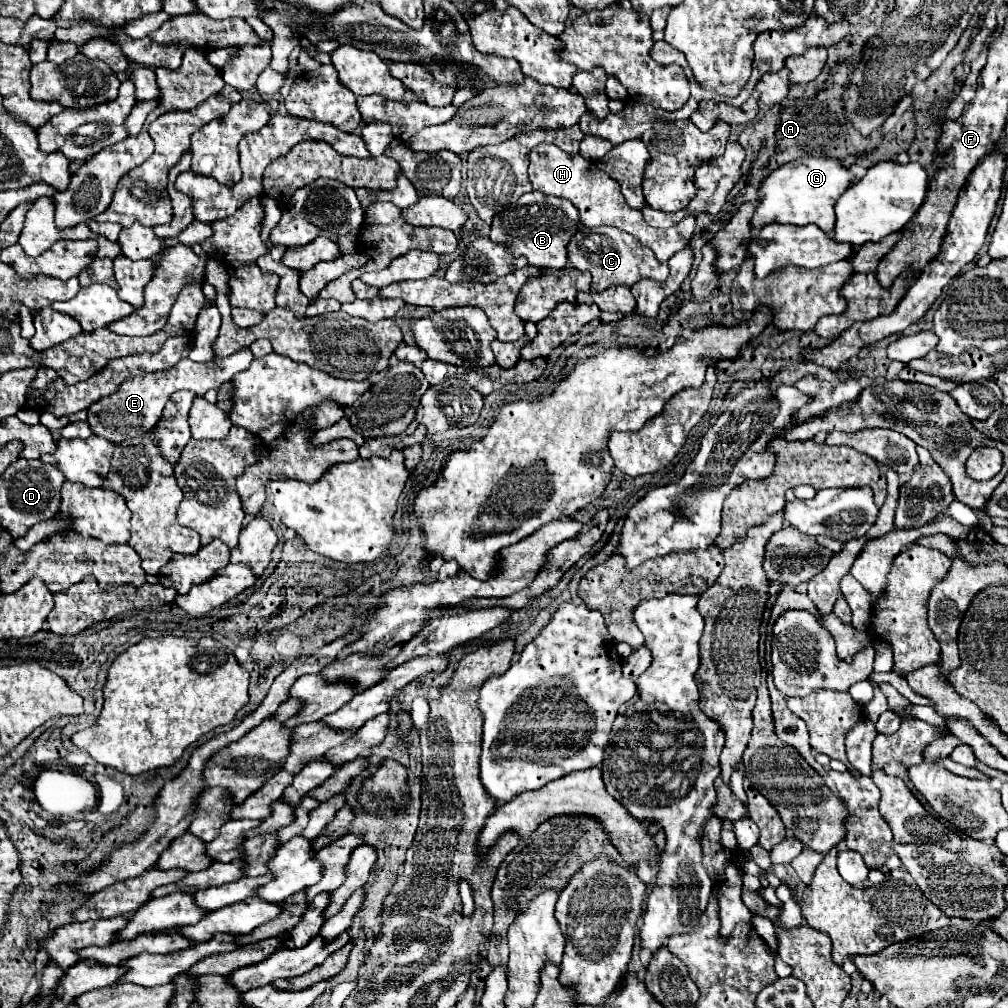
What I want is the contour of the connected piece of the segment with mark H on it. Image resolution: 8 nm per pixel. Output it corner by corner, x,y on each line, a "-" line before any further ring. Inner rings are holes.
540,144
530,152
530,168
528,168
530,184
534,190
544,192
548,196
558,196
570,200
578,212
580,212
580,222
588,228
592,226
616,226
624,232
634,234
644,246
652,248
656,258
660,262
666,262
672,254
676,254
684,244
690,242
692,232
694,232
694,216
686,216
676,225
668,230
658,230
646,224
642,210
628,208
628,202
624,200
620,192
620,184
612,180
606,172
598,170
598,166
592,160
584,160
580,154
566,154
554,144

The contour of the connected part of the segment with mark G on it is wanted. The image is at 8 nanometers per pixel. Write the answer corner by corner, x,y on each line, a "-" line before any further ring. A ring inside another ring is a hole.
796,158
794,162
788,162
774,172
768,174
768,178
760,184
760,202
756,206
756,212
750,220
752,230
762,228
772,222
780,224
816,224
822,232
830,234
834,230
834,204
838,196
850,186
852,174
834,158

